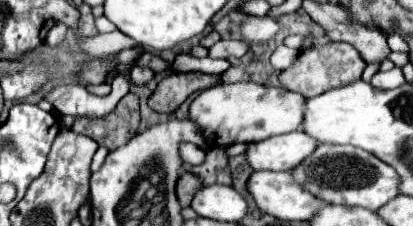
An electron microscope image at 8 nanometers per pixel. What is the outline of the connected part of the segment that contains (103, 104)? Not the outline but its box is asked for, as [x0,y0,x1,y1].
[44,76,129,118]

